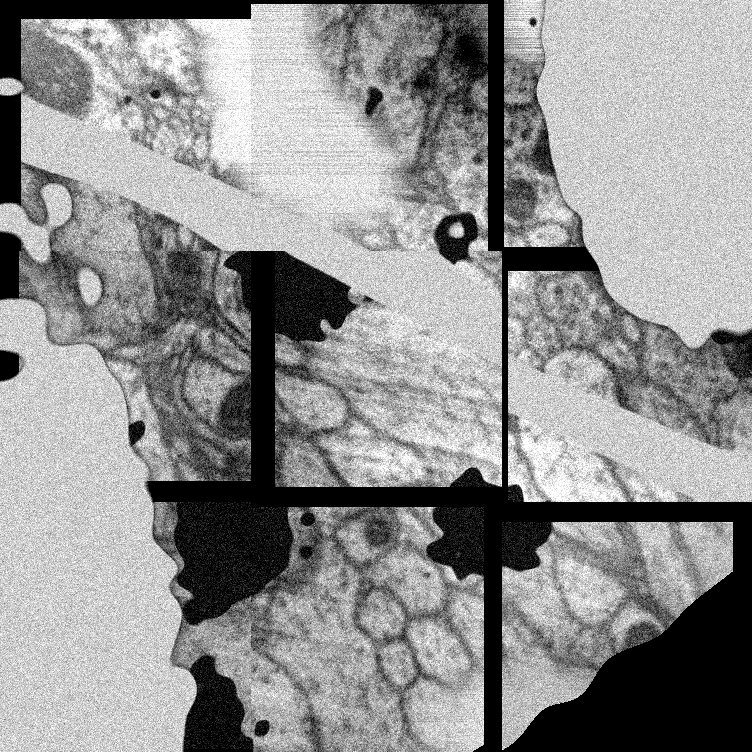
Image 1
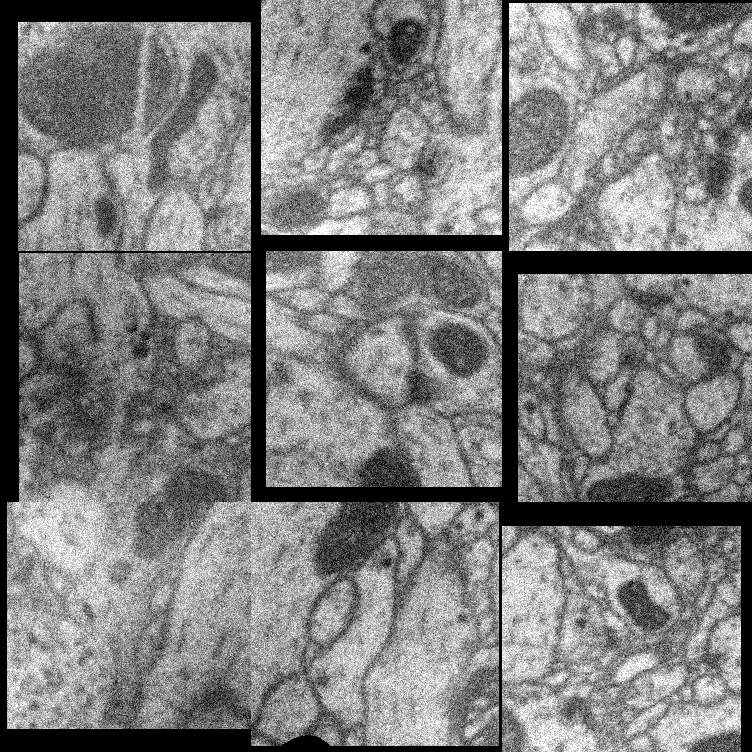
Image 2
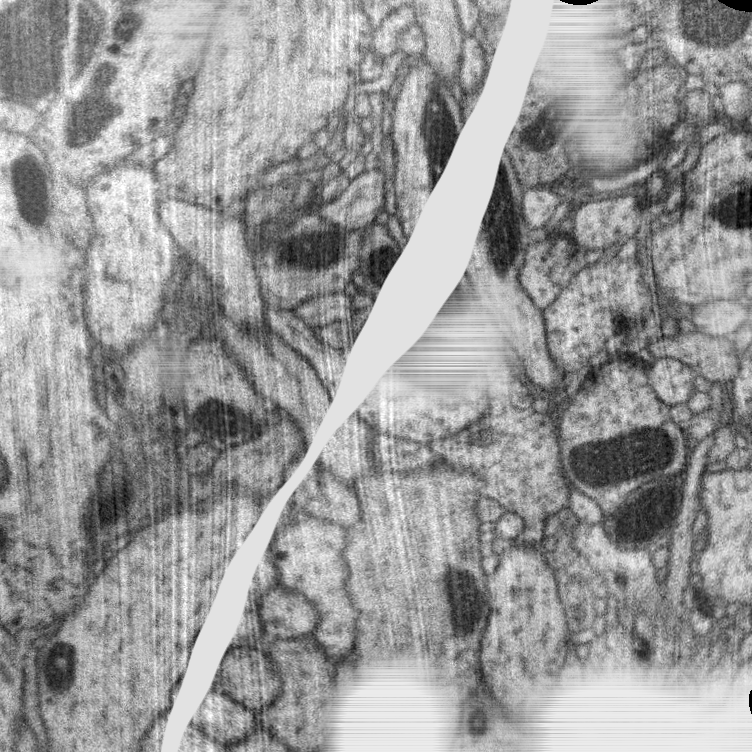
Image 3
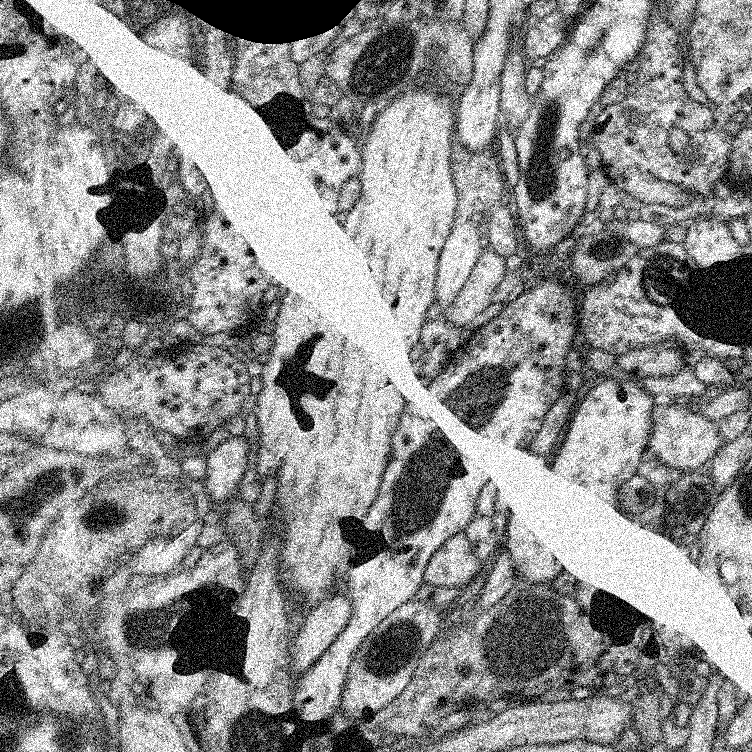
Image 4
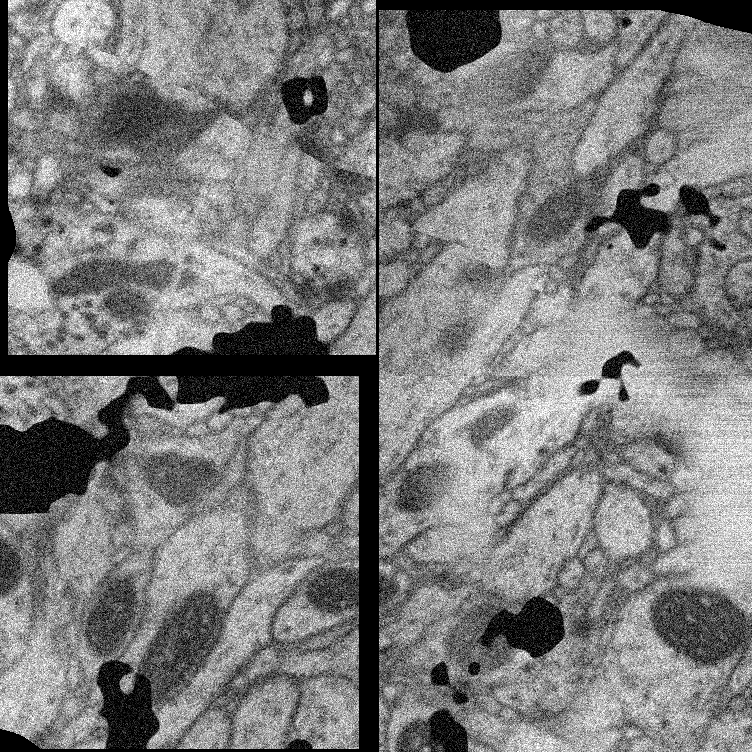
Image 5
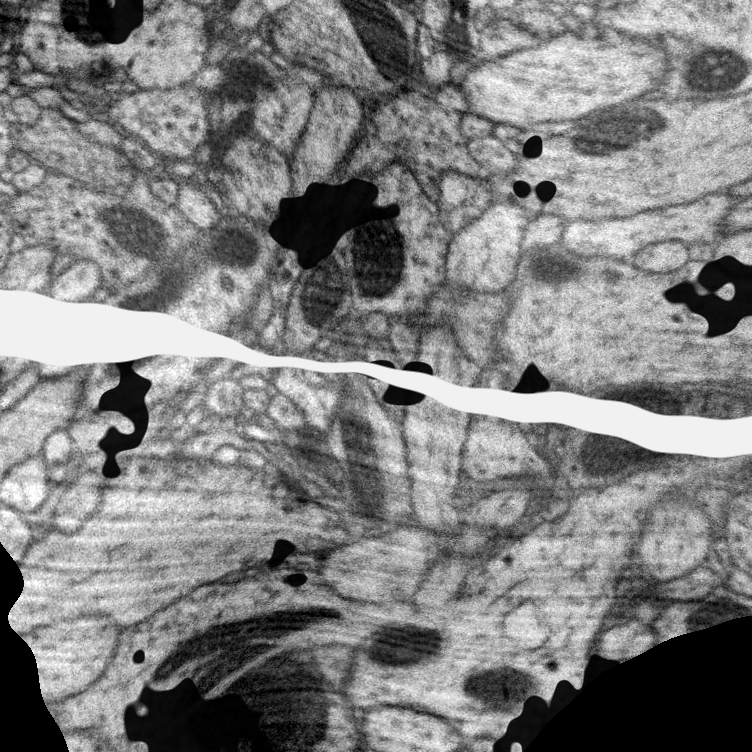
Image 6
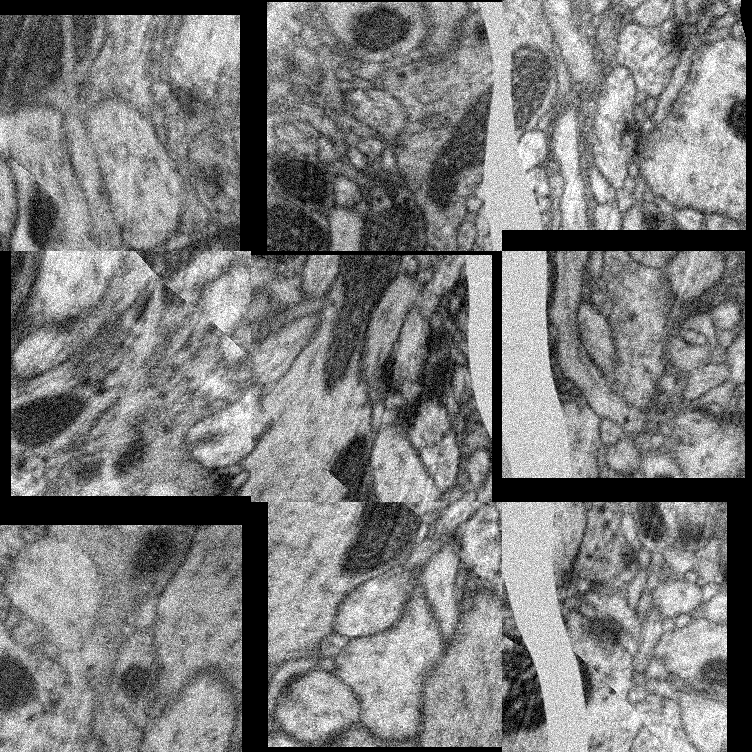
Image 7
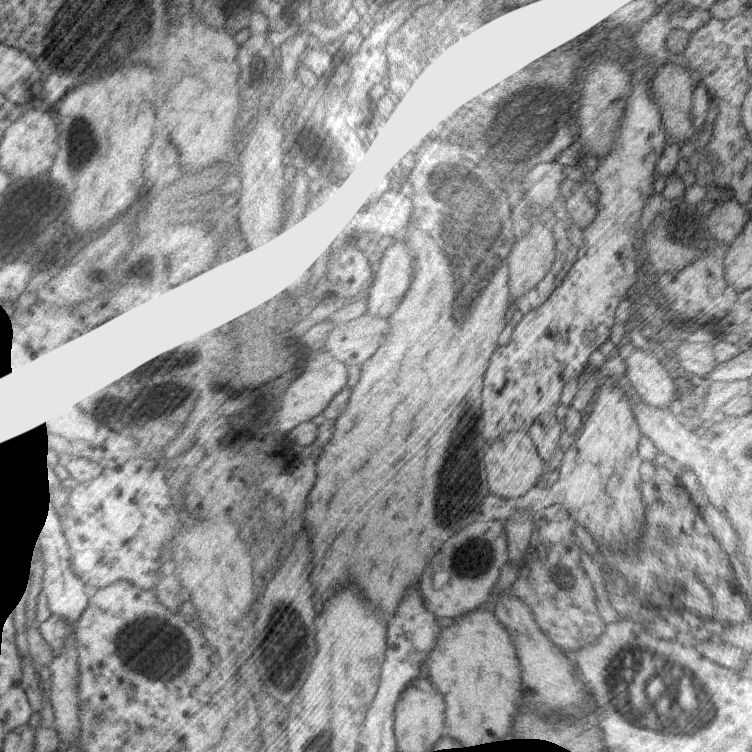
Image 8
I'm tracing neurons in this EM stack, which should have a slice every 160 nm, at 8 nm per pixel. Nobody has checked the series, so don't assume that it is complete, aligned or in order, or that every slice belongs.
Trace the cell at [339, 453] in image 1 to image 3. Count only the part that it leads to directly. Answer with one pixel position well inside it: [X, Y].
[311, 552]

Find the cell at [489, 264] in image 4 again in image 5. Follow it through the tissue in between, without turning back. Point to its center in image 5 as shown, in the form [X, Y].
[538, 350]

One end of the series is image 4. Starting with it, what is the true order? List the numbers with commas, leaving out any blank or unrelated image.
4, 5, 8, 7, 2, 6, 3, 1

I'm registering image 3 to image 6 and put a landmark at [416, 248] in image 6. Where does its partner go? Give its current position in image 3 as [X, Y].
[411, 405]

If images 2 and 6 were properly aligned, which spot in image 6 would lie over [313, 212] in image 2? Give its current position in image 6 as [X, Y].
[308, 439]

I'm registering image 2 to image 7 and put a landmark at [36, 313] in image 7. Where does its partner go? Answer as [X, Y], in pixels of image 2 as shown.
[30, 283]

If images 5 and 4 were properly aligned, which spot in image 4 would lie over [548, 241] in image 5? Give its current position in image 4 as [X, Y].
[471, 195]

